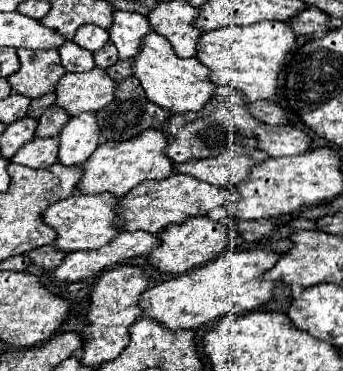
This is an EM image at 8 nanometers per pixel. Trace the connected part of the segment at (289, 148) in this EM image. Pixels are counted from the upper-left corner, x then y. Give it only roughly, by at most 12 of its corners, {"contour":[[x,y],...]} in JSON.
{"contour":[[258,126],[256,148],[272,158],[304,154],[294,126]]}

